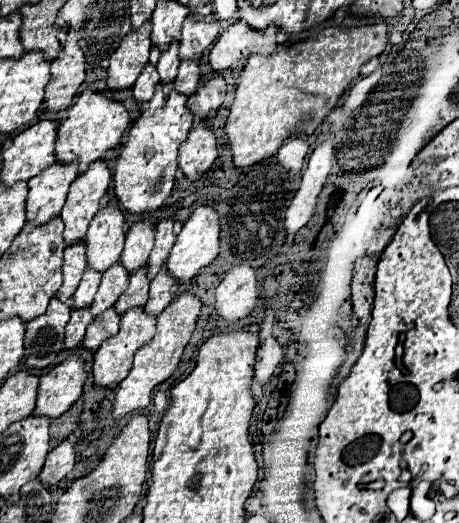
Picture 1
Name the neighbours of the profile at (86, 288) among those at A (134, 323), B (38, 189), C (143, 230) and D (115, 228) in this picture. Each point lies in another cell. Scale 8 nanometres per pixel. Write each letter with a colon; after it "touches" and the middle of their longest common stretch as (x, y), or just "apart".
A: apart
B: apart
C: apart
D: touches (94, 269)

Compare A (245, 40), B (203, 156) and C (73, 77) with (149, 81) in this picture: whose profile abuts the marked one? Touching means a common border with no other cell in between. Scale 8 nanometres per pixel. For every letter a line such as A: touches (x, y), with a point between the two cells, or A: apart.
A: apart
B: apart
C: apart

